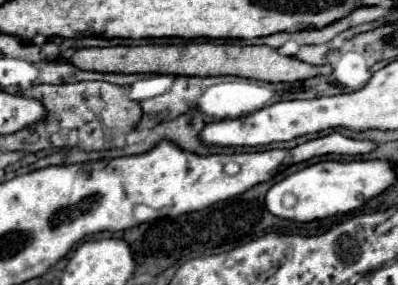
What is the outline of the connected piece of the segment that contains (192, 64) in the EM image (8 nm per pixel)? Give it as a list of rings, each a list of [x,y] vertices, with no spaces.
[[[147,44],[147,46],[111,46],[81,48],[73,54],[73,64],[81,70],[119,72],[119,74],[175,74],[175,76],[241,76],[263,82],[299,82],[331,74],[331,66],[313,66],[293,56],[281,56],[271,46],[237,46],[237,44]]]

